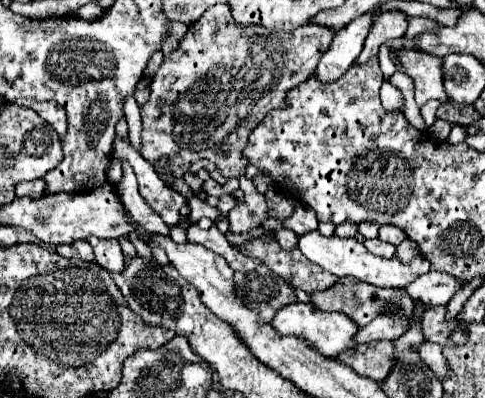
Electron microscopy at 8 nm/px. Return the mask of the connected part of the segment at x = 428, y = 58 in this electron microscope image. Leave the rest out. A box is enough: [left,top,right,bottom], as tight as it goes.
[390,45,446,107]

